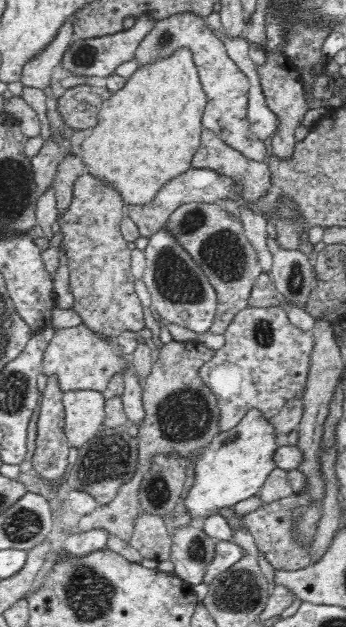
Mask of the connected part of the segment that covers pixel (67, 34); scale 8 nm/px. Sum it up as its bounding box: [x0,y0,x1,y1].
[22,16,75,90]

